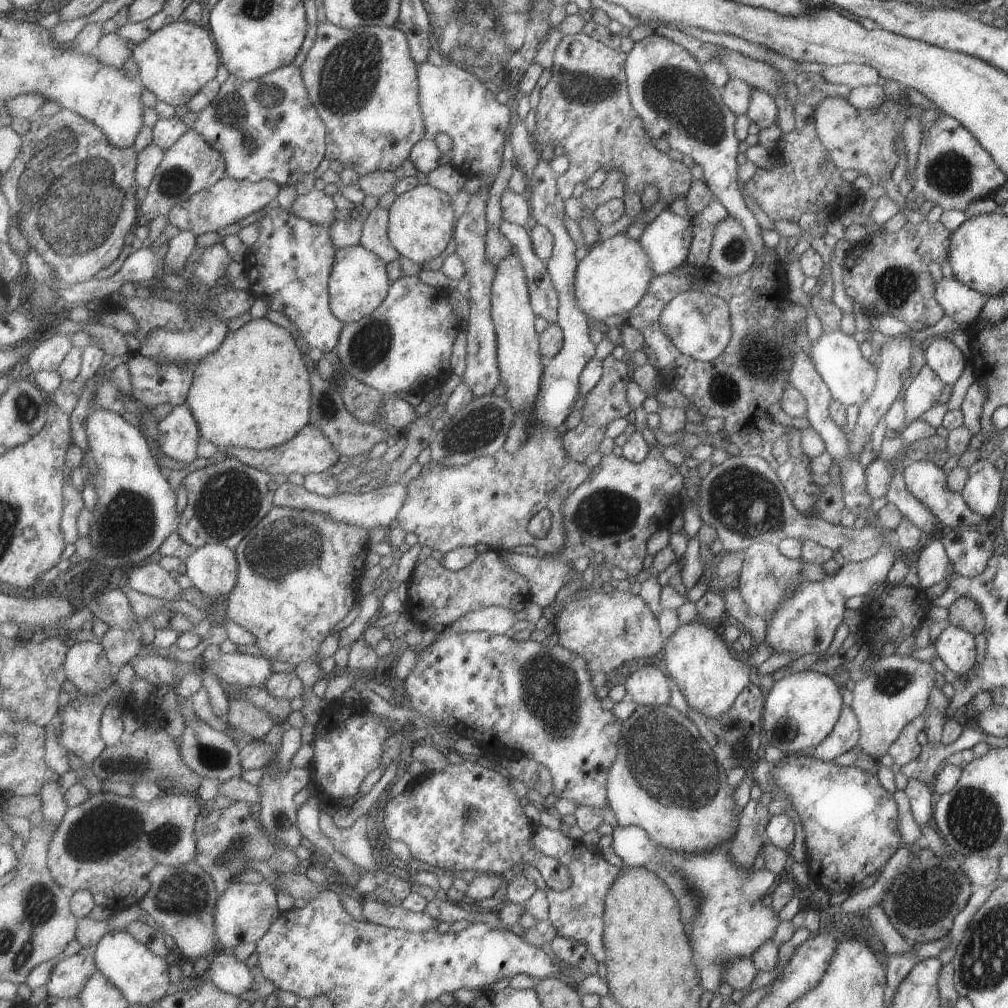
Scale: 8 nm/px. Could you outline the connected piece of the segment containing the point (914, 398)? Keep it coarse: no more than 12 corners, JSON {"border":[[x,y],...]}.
{"border":[[921,366],[904,392],[905,428],[935,405],[944,384]]}

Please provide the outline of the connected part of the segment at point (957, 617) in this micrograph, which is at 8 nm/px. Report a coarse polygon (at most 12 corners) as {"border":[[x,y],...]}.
{"border":[[967,597],[948,606],[949,623],[973,636],[984,631],[981,607]]}

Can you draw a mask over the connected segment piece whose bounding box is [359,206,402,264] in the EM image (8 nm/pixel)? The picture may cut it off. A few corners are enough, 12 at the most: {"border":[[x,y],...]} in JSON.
{"border":[[376,206],[360,243],[387,264],[402,254],[390,239],[390,209]]}

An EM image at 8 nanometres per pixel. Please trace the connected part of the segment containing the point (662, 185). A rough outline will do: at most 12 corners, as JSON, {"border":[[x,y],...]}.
{"border":[[565,35],[536,108],[567,200],[595,170],[669,206],[690,168],[653,145],[627,55]]}

